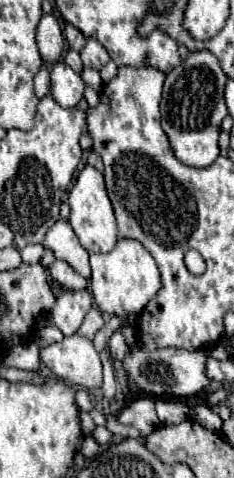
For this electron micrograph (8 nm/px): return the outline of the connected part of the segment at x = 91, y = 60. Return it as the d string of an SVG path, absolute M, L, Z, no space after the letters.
M88 39L84 49L80 51L82 63L84 67L92 67L92 69L100 69L102 65L108 63L108 51L104 51L104 47L96 41L96 39Z

